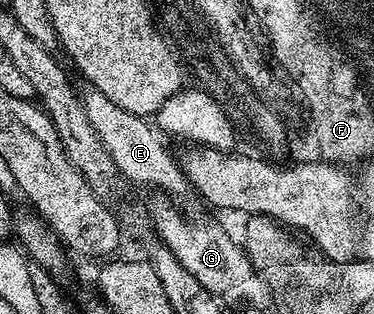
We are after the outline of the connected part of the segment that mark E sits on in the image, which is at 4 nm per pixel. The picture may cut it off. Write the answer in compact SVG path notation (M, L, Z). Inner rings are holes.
M93 87L86 91L81 94L84 111L100 135L100 141L104 147L108 147L108 153L112 155L119 174L138 185L147 185L150 189L163 189L166 193L187 192L186 176L182 173L179 158L170 154L166 146L167 138L147 118L132 115L132 111L124 111L124 107L108 99L104 91Z

